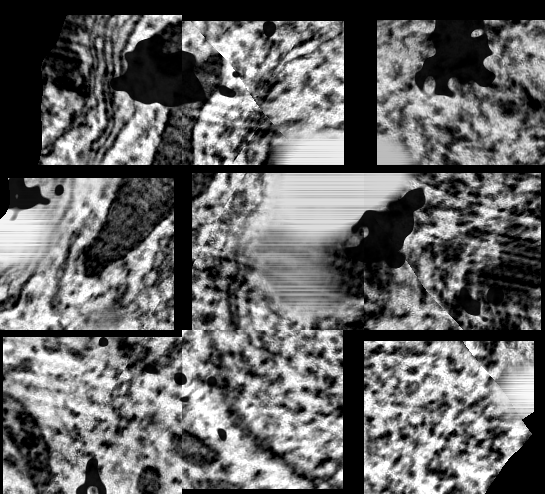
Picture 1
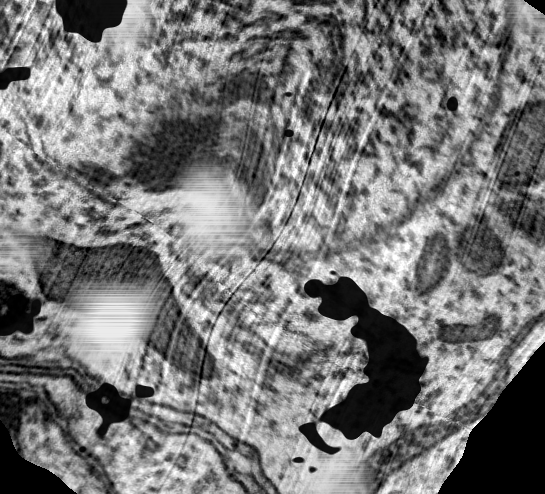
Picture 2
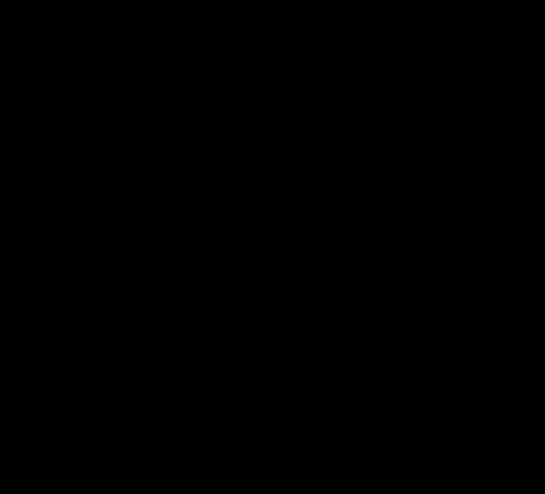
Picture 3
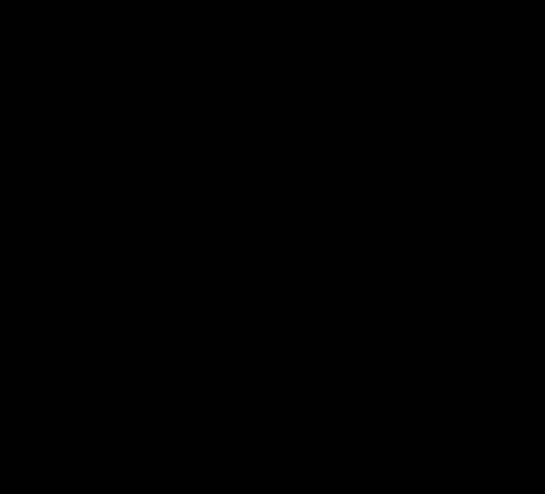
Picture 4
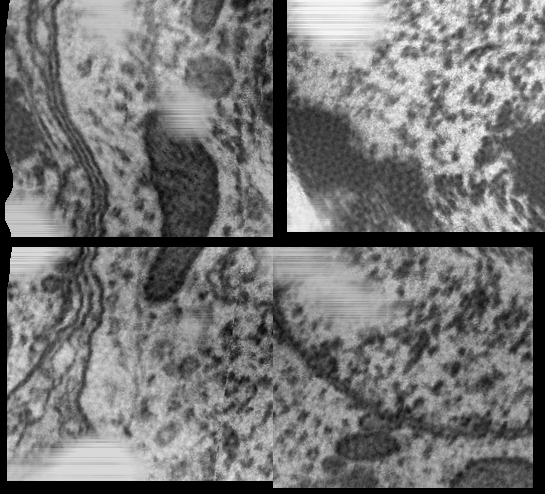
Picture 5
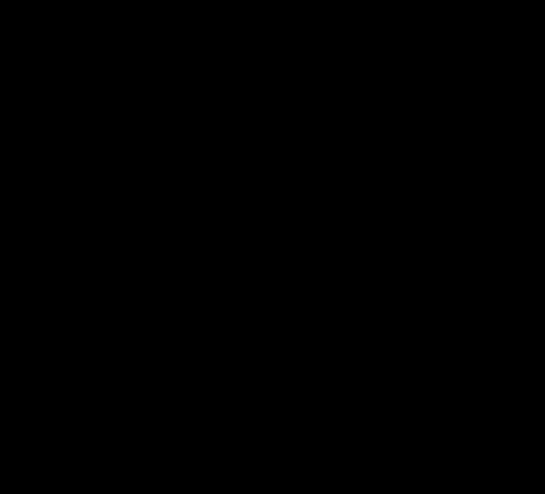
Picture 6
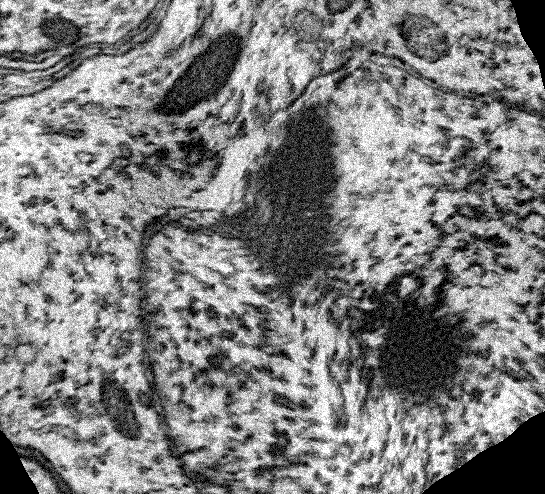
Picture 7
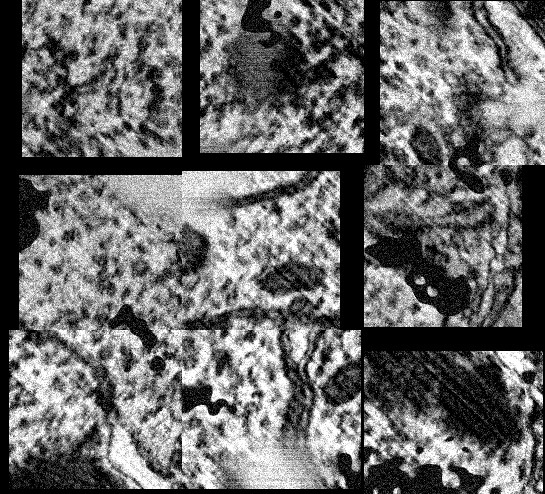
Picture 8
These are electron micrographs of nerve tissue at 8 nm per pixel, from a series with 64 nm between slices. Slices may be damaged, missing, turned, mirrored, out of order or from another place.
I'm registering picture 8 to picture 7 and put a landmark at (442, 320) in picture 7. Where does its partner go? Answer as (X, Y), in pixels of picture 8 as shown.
(278, 95)

